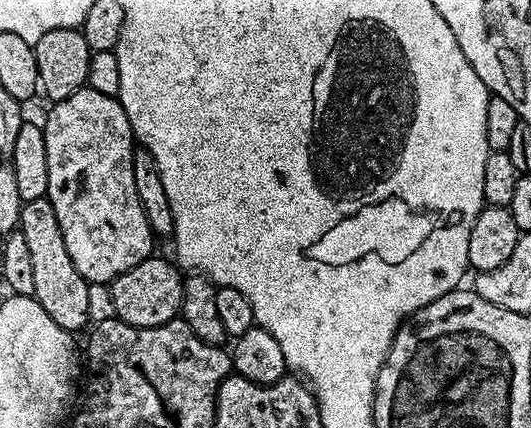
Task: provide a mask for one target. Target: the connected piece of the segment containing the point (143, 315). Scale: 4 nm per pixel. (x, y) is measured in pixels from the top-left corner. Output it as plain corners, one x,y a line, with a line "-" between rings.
158,257
145,258
140,264
136,264
136,268
128,268
128,272
116,276
109,283
114,317
130,326
159,326
179,317
182,308
183,271
171,259
170,263
168,259

